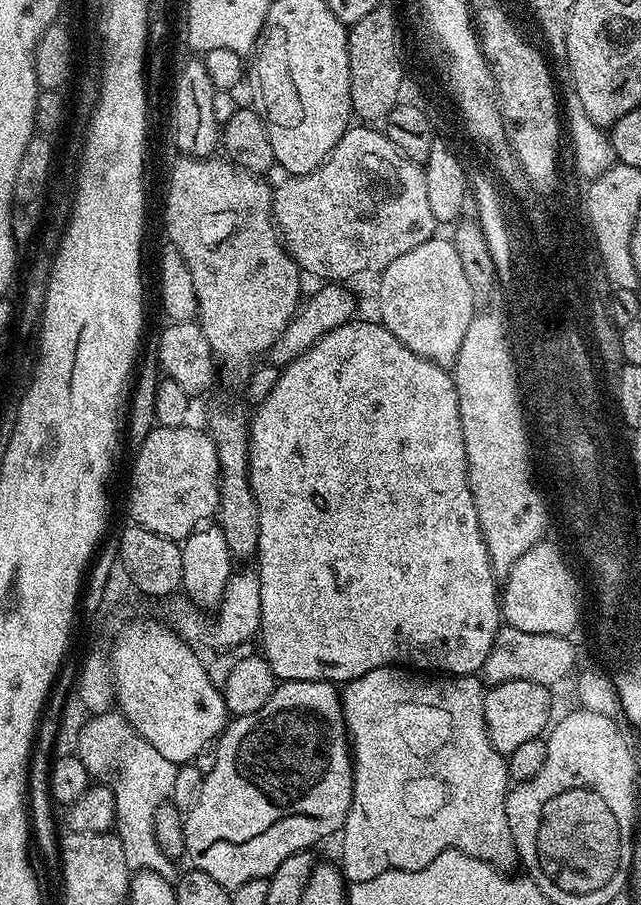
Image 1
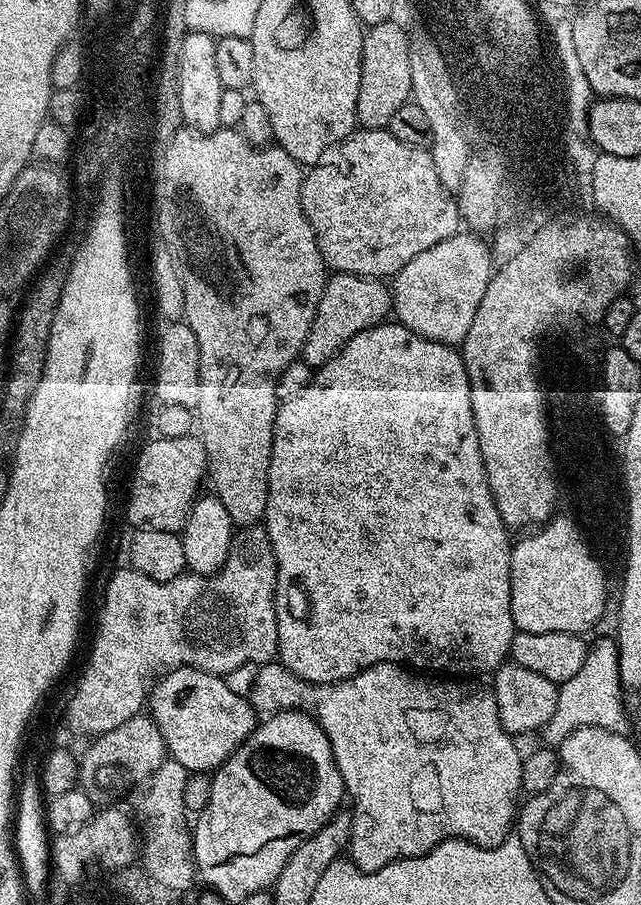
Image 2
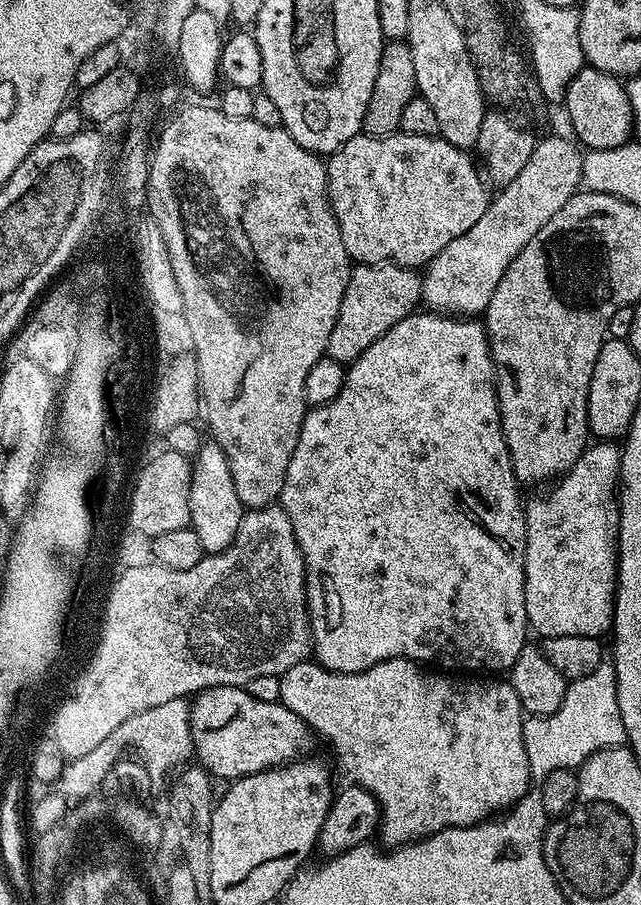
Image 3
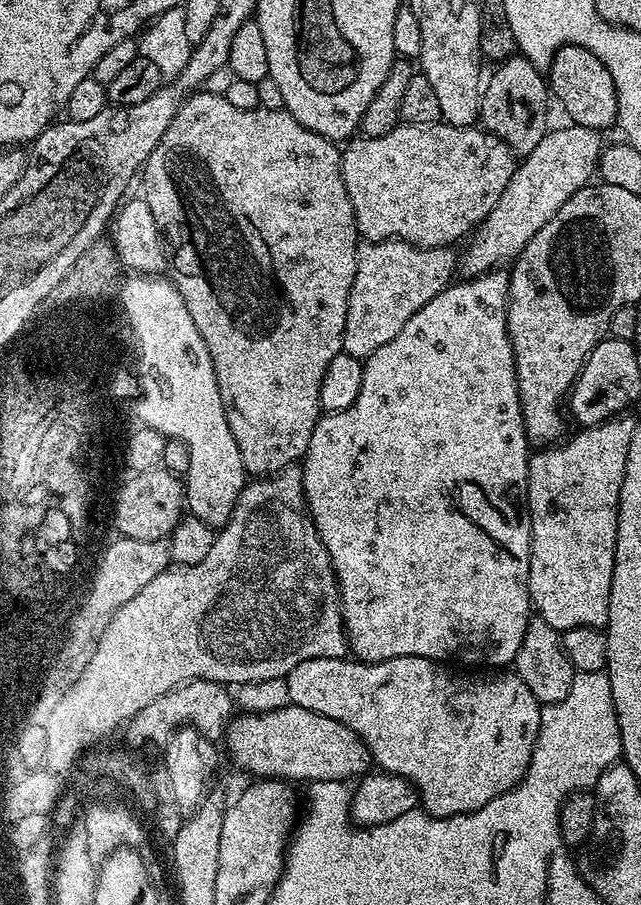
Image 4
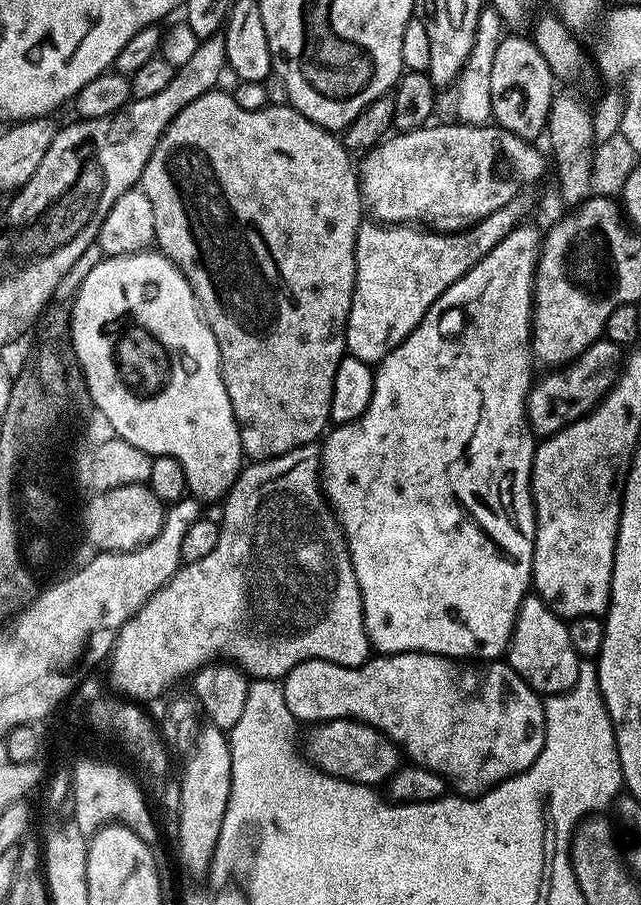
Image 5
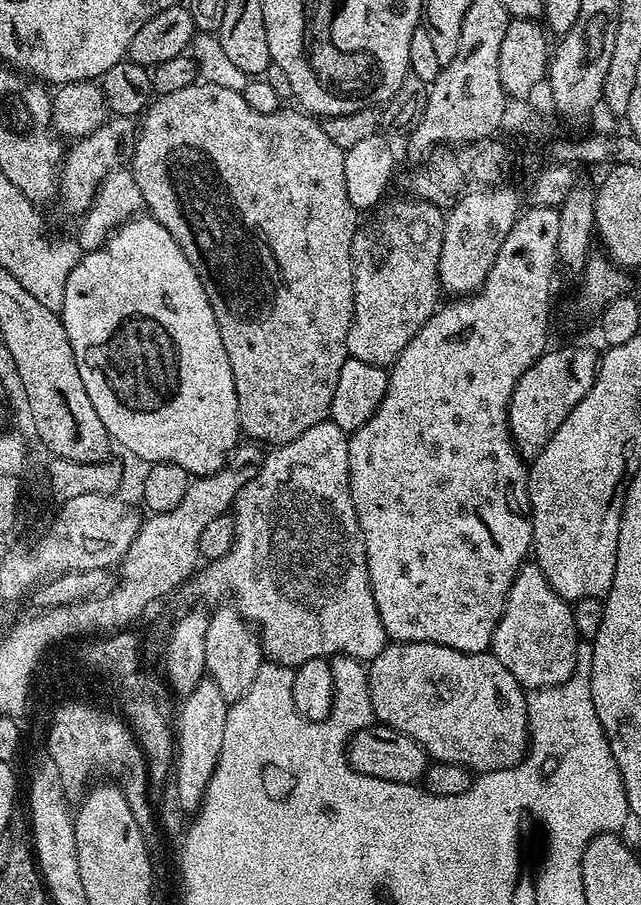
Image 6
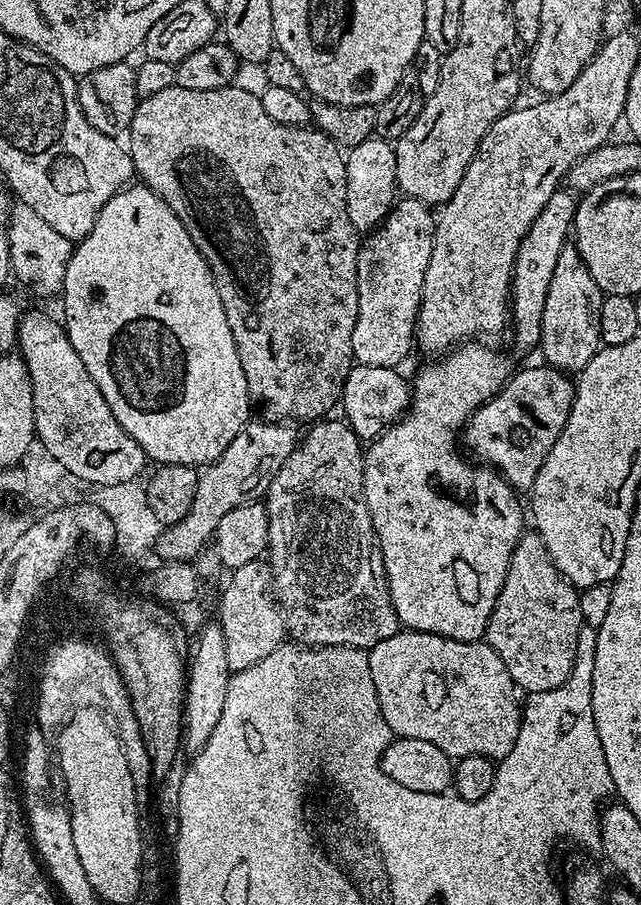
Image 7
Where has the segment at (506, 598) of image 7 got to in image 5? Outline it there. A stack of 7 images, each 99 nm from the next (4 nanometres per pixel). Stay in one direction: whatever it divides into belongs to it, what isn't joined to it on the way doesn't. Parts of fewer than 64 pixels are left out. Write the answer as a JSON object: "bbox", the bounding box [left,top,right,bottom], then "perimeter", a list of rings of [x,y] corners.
{"bbox":[506,594,582,697],"perimeter":[[[529,594],[524,597],[518,610],[512,641],[508,644],[506,663],[535,692],[550,697],[570,690],[570,686],[578,682],[582,657],[574,650],[574,642],[570,642],[570,630],[564,617],[550,610],[541,596]]]}

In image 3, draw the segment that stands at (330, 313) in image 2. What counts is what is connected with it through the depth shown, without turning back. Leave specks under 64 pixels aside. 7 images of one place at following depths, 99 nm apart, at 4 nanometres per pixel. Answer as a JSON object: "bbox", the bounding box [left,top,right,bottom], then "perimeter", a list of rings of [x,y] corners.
{"bbox":[327,264,422,366],"perimeter":[[[356,264],[350,274],[350,282],[346,286],[346,294],[342,294],[342,306],[338,306],[338,318],[334,322],[334,330],[328,339],[327,355],[345,366],[354,363],[382,334],[386,334],[402,318],[411,316],[417,311],[422,300],[422,276],[415,268],[404,268],[400,264]]]}

